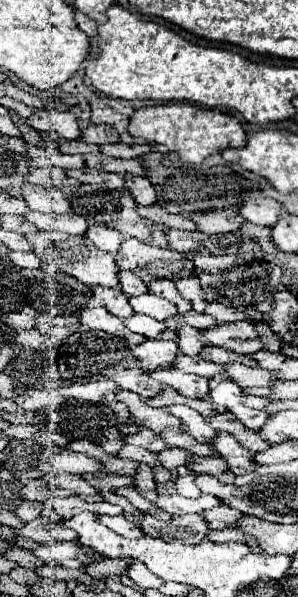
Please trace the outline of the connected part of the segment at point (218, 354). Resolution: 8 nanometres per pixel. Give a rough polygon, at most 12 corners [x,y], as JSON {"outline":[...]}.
{"outline":[[202,348],[200,356],[206,362],[230,364],[240,362],[252,366],[250,356],[236,356],[222,348]]}

